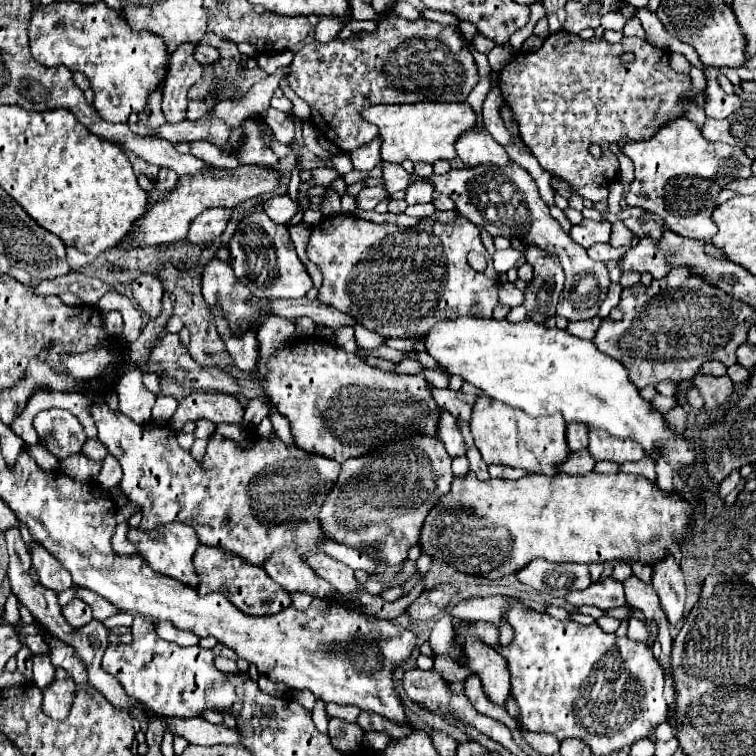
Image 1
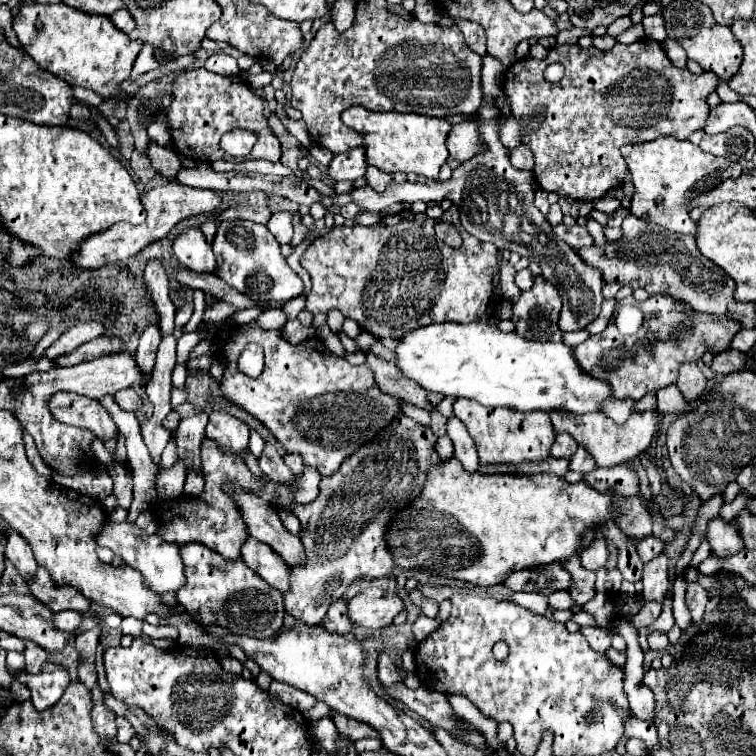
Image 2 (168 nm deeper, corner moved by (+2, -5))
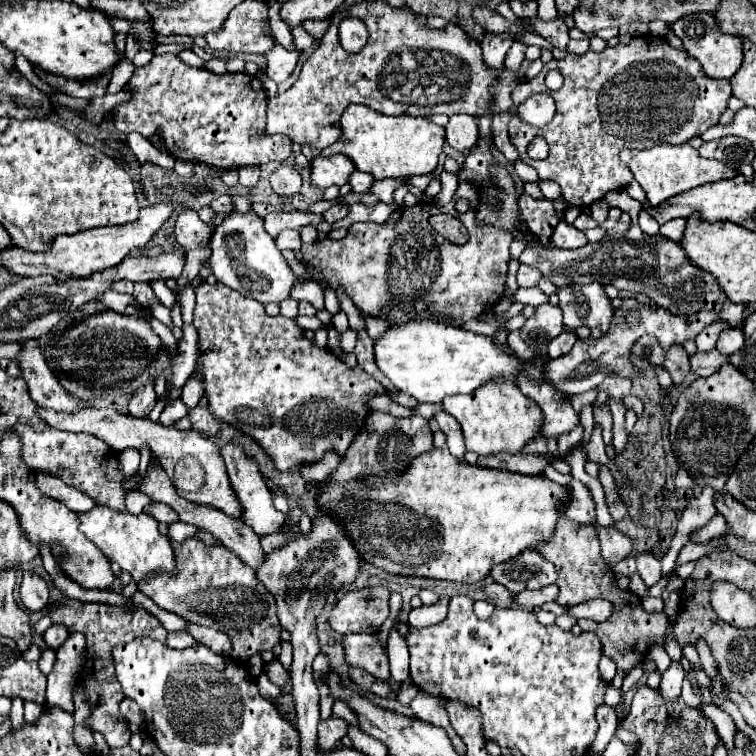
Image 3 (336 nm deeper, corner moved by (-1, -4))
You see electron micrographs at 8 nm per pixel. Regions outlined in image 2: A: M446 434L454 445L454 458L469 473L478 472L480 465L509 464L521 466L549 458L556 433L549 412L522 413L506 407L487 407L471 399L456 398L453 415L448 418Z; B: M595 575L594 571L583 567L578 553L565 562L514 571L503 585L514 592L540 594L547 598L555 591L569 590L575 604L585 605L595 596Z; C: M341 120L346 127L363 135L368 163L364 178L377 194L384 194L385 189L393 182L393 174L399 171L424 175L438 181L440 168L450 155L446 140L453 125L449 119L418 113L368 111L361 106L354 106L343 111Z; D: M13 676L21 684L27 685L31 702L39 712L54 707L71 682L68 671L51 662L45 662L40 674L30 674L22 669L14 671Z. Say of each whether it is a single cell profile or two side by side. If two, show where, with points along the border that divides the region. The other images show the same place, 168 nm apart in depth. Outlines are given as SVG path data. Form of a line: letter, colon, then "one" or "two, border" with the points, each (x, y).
A: two, border (453, 415), (462, 422), (471, 437), (480, 464)
B: two, border (559, 564), (566, 568), (571, 576), (571, 585), (568, 589)
C: two, border (368, 165), (372, 164), (392, 174)
D: one

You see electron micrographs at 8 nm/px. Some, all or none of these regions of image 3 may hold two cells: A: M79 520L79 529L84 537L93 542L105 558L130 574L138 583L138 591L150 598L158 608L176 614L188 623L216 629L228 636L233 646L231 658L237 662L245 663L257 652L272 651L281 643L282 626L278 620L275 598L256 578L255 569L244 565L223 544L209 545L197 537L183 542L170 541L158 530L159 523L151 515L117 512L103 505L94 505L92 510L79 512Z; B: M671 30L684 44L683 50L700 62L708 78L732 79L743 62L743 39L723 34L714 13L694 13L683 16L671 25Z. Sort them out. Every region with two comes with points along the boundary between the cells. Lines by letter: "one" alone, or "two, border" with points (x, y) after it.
A: two, border (171, 541), (174, 568), (169, 571), (152, 572), (137, 582)
B: one

